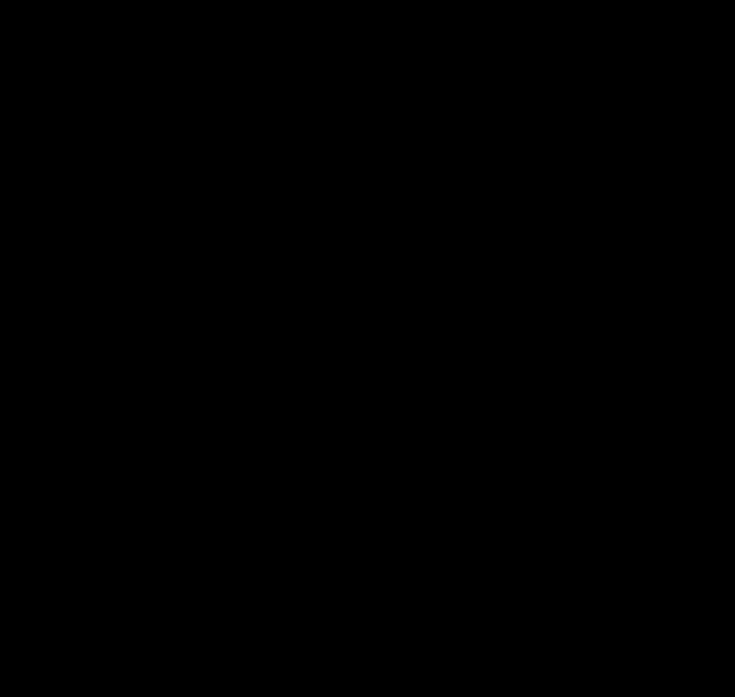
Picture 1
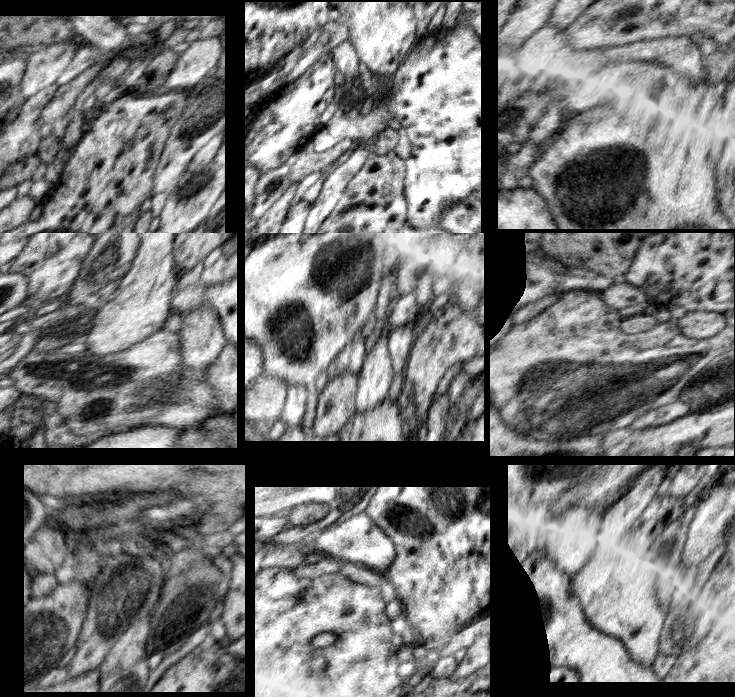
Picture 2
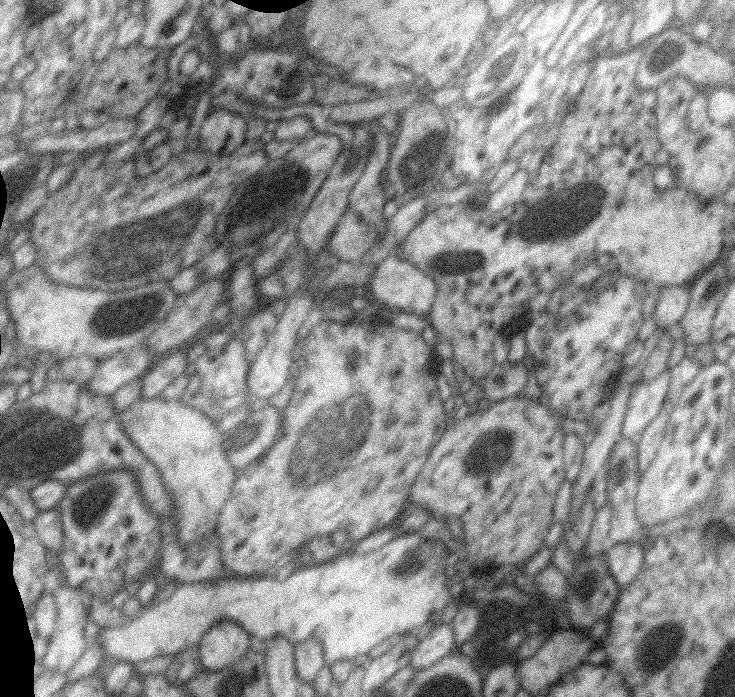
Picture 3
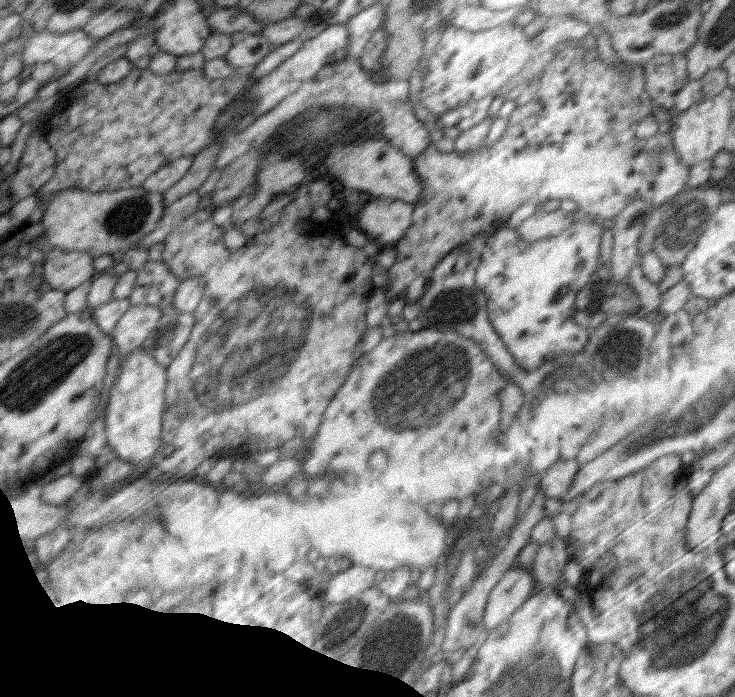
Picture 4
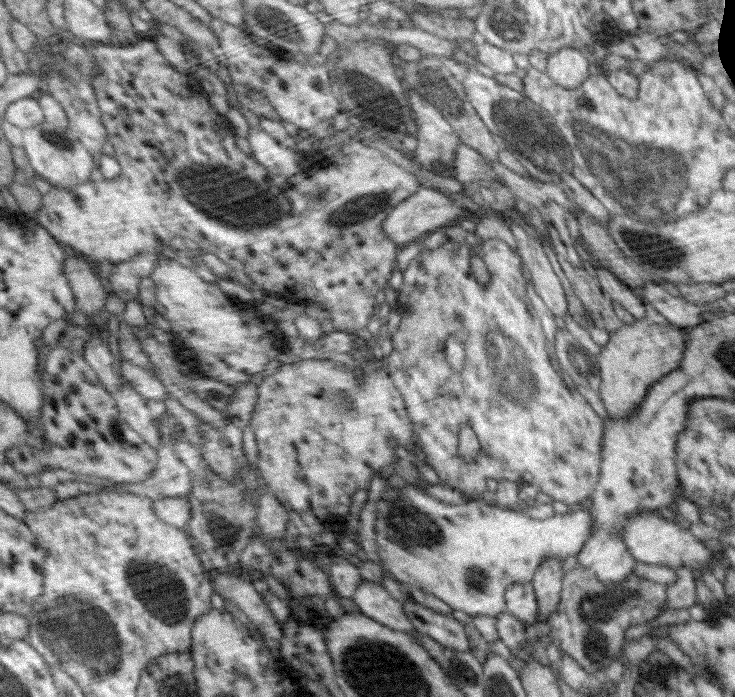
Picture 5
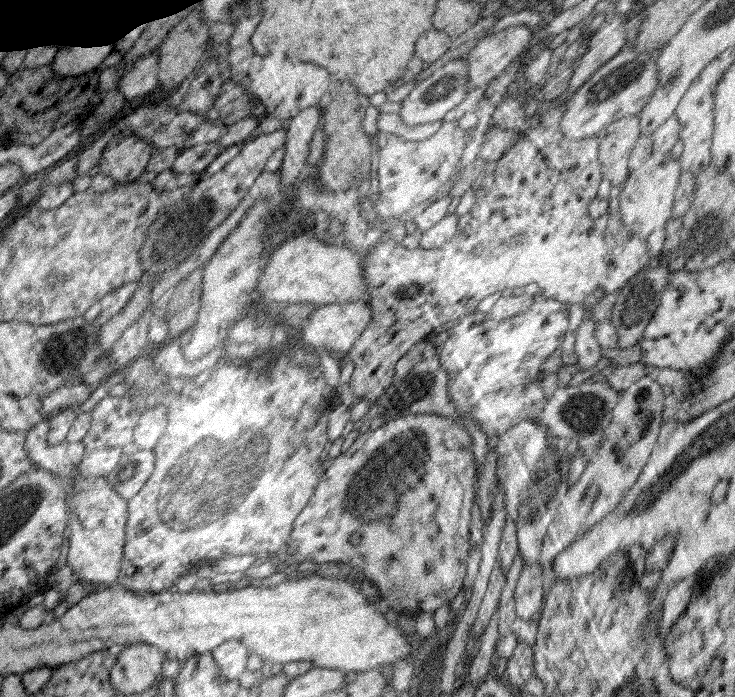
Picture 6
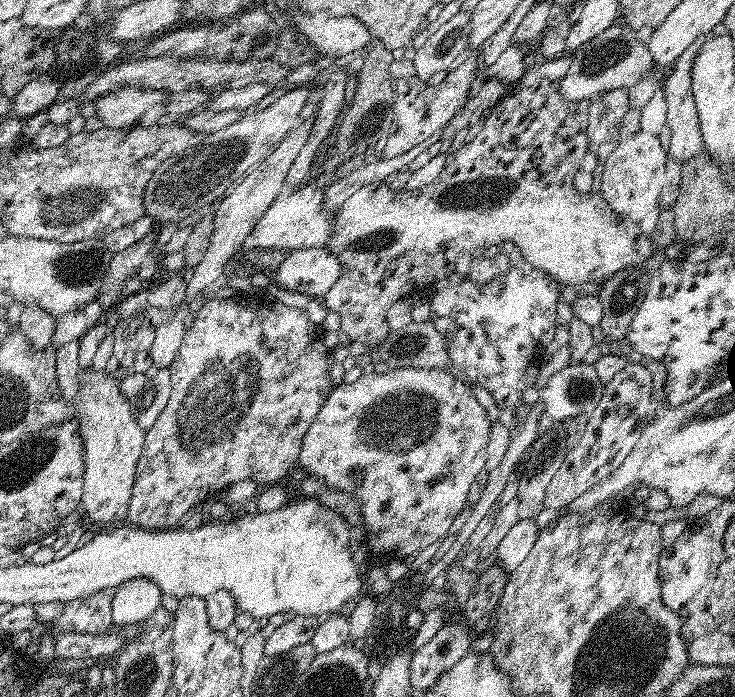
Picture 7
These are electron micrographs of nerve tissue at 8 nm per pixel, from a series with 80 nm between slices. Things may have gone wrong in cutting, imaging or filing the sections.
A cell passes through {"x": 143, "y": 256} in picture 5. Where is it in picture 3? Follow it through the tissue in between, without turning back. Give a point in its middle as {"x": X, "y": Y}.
{"x": 673, "y": 303}

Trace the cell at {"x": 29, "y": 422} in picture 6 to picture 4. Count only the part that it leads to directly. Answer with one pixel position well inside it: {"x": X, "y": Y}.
{"x": 63, "y": 270}

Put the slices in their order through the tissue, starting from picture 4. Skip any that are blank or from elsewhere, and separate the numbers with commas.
4, 6, 7, 3, 5, 2

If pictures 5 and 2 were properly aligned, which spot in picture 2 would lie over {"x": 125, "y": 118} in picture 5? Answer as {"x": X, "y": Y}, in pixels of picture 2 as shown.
{"x": 138, "y": 175}

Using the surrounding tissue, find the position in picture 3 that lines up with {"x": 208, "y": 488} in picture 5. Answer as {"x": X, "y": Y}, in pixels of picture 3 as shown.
{"x": 596, "y": 542}

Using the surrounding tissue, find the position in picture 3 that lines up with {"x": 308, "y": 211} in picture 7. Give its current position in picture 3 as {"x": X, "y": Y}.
{"x": 391, "y": 229}

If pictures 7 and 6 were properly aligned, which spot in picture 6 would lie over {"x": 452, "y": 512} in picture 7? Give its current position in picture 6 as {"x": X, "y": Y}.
{"x": 460, "y": 556}

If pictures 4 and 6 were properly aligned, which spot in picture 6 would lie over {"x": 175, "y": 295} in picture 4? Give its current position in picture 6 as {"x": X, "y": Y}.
{"x": 132, "y": 435}

